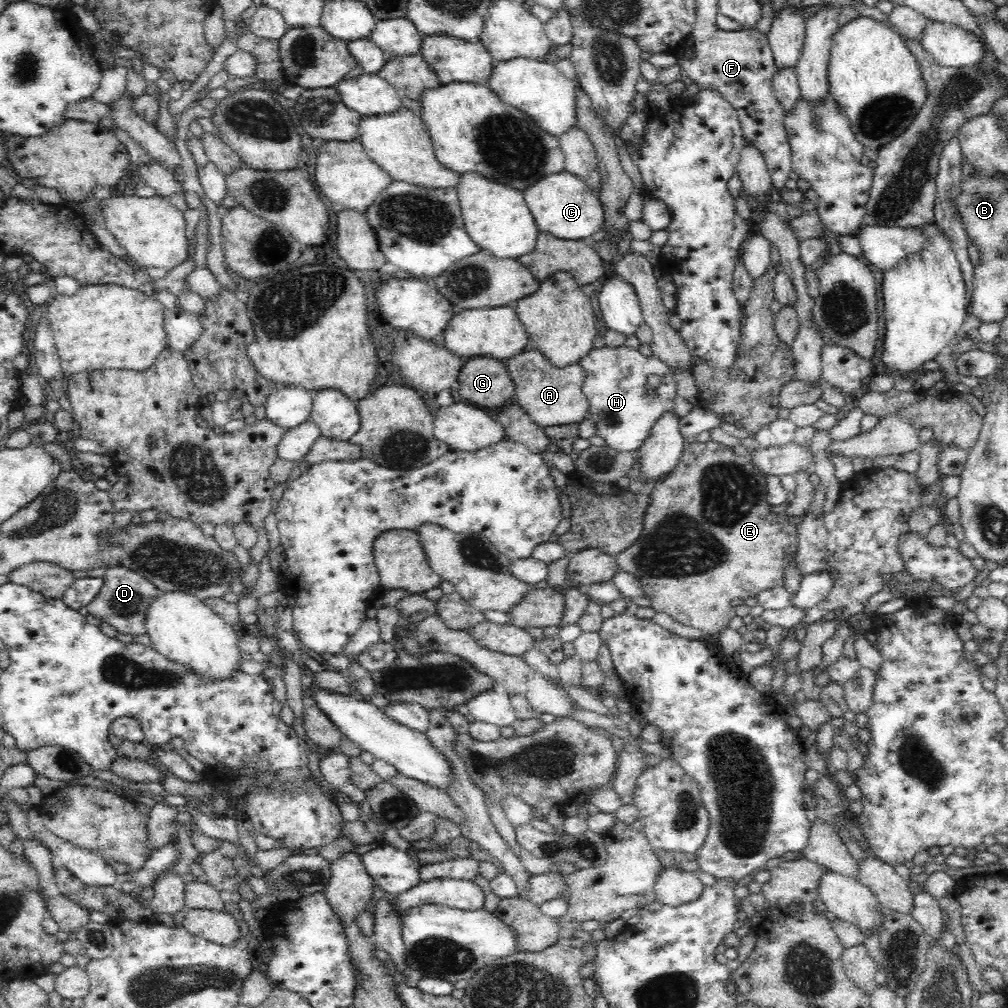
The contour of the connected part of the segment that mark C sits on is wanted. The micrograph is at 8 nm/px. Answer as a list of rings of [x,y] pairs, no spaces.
[[[566,169],[562,173],[541,177],[524,191],[524,196],[541,233],[562,241],[589,241],[592,235],[604,230],[605,211],[599,193]]]

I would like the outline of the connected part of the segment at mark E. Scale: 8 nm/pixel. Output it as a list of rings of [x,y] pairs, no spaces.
[[[694,440],[685,445],[679,458],[679,464],[652,490],[650,504],[644,517],[643,531],[639,539],[630,548],[614,556],[619,570],[633,574],[637,578],[641,588],[643,588],[641,592],[644,592],[646,598],[651,600],[652,608],[655,611],[666,612],[668,616],[681,622],[684,626],[698,628],[698,630],[710,635],[716,635],[718,632],[722,632],[724,628],[728,628],[728,623],[736,616],[736,606],[743,604],[744,600],[750,596],[756,597],[762,590],[782,586],[785,578],[784,566],[792,558],[792,554],[797,552],[799,546],[796,530],[800,524],[800,516],[788,516],[783,513],[772,512],[772,505],[768,502],[767,476],[756,469],[748,457],[736,454],[732,447],[714,440],[707,442]]]

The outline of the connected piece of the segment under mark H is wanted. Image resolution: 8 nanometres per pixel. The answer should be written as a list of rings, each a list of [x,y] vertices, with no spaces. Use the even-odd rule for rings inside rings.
[[[624,345],[593,349],[578,363],[584,368],[584,396],[588,397],[590,418],[596,420],[598,436],[602,436],[614,450],[629,453],[638,451],[650,436],[652,427],[664,413],[672,412],[674,408],[677,384],[670,367],[658,358],[648,358],[638,349]],[[650,374],[658,374],[661,378],[655,390],[657,397],[646,395],[646,382]]]

